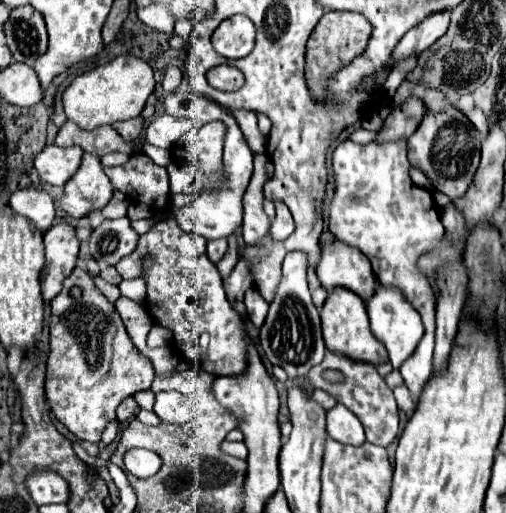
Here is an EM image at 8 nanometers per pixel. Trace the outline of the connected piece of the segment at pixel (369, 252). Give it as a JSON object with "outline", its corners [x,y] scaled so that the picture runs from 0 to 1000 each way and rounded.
{"outline":[[[794,269],[791,277],[727,277],[727,281],[704,281],[696,273],[680,273],[656,304],[656,324],[660,324],[660,339],[664,339],[664,382],[652,398],[652,452],[680,476],[708,483],[731,511],[735,511],[735,526],[747,542],[747,550],[755,558],[779,558],[787,561],[798,581],[822,600],[822,608],[834,616],[838,628],[838,659],[830,663],[822,686],[814,698],[806,698],[794,717],[791,729],[814,768],[818,780],[826,780],[842,741],[854,733],[854,686],[858,686],[858,643],[862,643],[862,581],[850,558],[846,538],[826,522],[826,507],[834,495],[854,491],[874,460],[877,460],[877,441],[870,433],[870,417],[862,405],[862,394],[854,386],[854,378],[838,366],[818,363],[818,355],[810,351],[810,316],[802,308],[802,277],[806,269]]]}

